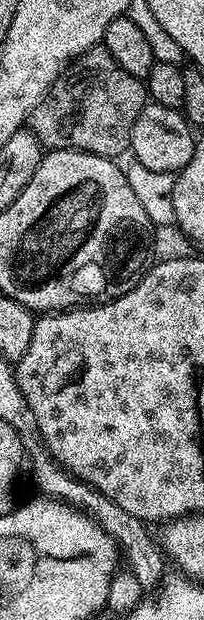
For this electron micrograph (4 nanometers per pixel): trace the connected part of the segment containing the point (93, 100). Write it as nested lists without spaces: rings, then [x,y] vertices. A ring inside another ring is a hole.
[[[98,44],[90,47],[84,54],[77,55],[72,59],[70,65],[62,70],[61,74],[53,81],[53,87],[48,90],[41,99],[41,102],[29,113],[29,120],[27,123],[28,129],[32,130],[33,134],[41,141],[42,147],[49,150],[79,150],[83,154],[94,154],[100,158],[112,158],[114,160],[120,159],[121,153],[126,153],[129,150],[129,141],[131,140],[131,128],[135,124],[135,120],[139,116],[139,112],[145,107],[147,101],[147,90],[143,85],[142,79],[131,76],[127,72],[123,72],[123,68],[119,68],[119,64],[115,64],[115,60],[105,50],[104,45]]]

